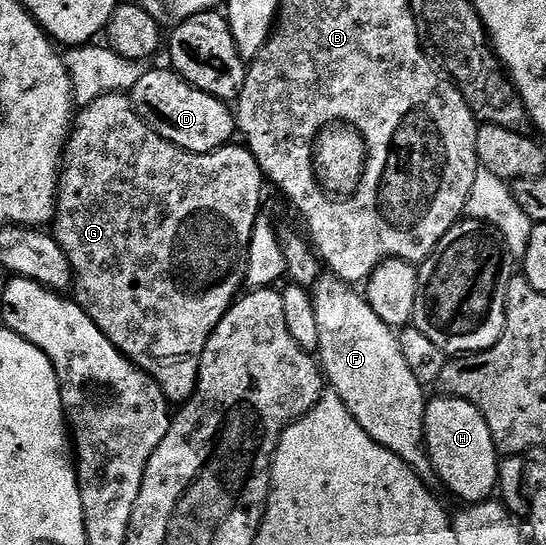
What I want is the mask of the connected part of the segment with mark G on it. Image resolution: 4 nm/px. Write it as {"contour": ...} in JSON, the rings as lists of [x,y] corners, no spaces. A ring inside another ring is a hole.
{"contour":[[[122,91],[107,92],[103,96],[98,96],[95,100],[88,104],[82,105],[78,109],[77,115],[74,117],[71,125],[71,131],[67,137],[67,146],[63,150],[63,162],[59,173],[59,199],[55,202],[55,219],[53,221],[53,235],[55,241],[61,246],[61,250],[65,250],[65,254],[71,263],[71,271],[73,273],[73,299],[76,304],[80,304],[89,314],[89,318],[93,318],[95,325],[100,328],[105,335],[113,342],[113,346],[117,346],[119,351],[123,353],[127,359],[132,360],[138,368],[142,368],[147,375],[159,383],[159,388],[164,396],[172,405],[179,406],[190,400],[191,395],[195,393],[195,387],[199,381],[199,363],[203,357],[205,346],[209,342],[209,338],[213,334],[213,330],[217,326],[217,322],[221,322],[223,315],[228,312],[231,305],[235,303],[240,295],[241,289],[245,284],[247,274],[247,255],[249,254],[249,246],[253,238],[253,230],[256,222],[259,221],[261,209],[259,203],[263,200],[263,184],[265,185],[265,177],[259,168],[259,163],[255,160],[254,154],[245,146],[228,146],[226,148],[218,148],[215,152],[190,152],[184,148],[179,148],[175,144],[171,144],[161,134],[157,134],[150,124],[145,123],[138,113],[135,112],[135,105],[131,103],[130,95],[124,94]]]}

